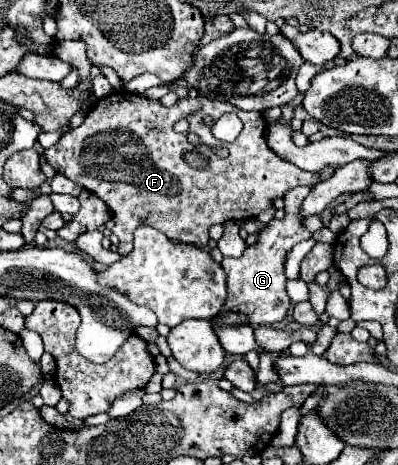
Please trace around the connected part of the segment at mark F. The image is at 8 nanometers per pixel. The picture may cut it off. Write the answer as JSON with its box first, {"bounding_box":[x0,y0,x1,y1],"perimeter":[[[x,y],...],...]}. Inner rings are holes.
{"bounding_box":[45,90,321,256],"perimeter":[[[121,90],[105,98],[99,98],[91,106],[91,110],[85,116],[85,122],[79,128],[65,132],[55,146],[45,150],[45,160],[55,168],[55,172],[67,176],[75,184],[97,194],[111,208],[113,220],[115,220],[113,234],[119,238],[117,248],[121,256],[127,256],[131,252],[133,232],[141,224],[161,230],[169,240],[177,240],[183,244],[195,244],[203,248],[209,242],[209,228],[213,224],[255,218],[259,212],[273,208],[273,200],[283,198],[287,190],[297,188],[297,186],[313,188],[317,182],[321,182],[321,174],[301,170],[295,164],[279,158],[265,142],[265,128],[267,128],[267,120],[259,112],[243,112],[229,102],[219,102],[219,100],[209,100],[205,96],[197,96],[197,98],[183,98],[175,106],[165,108],[157,100],[149,100],[145,96],[137,96],[137,94]],[[225,112],[233,112],[243,120],[243,132],[233,144],[227,144],[229,156],[221,158],[213,154],[211,150],[199,150],[209,158],[209,166],[205,170],[191,168],[183,160],[183,154],[197,146],[191,146],[187,134],[175,134],[173,124],[187,118],[191,124],[191,132],[199,140],[203,140],[205,130],[211,130],[211,126],[203,126],[201,120],[205,116],[211,116],[217,120]]]}

